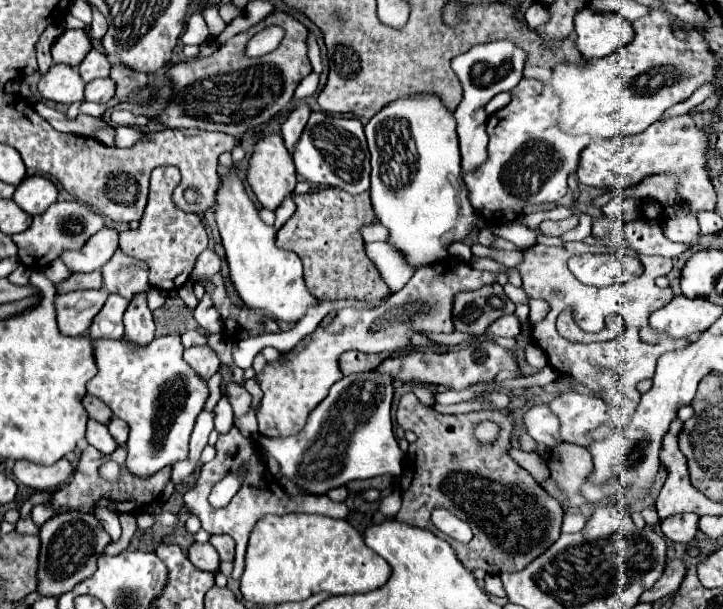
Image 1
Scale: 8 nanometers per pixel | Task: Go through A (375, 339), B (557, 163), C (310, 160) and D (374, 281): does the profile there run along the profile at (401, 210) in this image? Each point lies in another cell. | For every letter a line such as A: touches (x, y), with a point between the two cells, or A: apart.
A: touches (431, 264)
B: touches (472, 205)
C: touches (369, 155)
D: touches (372, 207)

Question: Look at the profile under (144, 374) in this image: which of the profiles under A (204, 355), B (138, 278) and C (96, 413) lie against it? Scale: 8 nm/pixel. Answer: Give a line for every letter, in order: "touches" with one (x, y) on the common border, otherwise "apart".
A: touches (191, 367)
B: apart
C: touches (102, 401)

